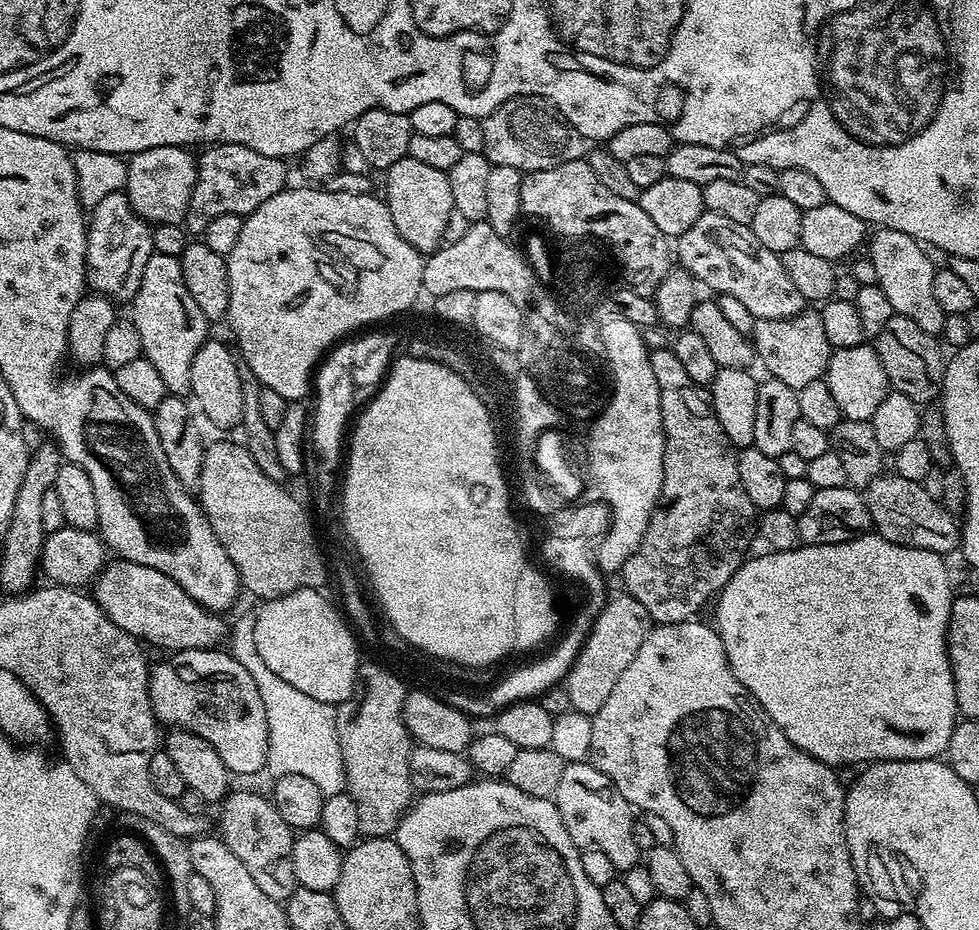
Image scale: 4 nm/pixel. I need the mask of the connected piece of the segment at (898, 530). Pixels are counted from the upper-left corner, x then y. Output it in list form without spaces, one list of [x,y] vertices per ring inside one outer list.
[[[882,474],[868,485],[866,499],[872,528],[890,542],[941,554],[949,554],[960,548],[962,528],[957,517],[948,513],[940,501],[930,498],[921,481],[895,474]]]

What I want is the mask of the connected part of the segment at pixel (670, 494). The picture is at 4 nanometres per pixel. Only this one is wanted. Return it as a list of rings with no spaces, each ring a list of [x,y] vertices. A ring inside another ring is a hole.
[[[671,347],[664,349],[651,350],[652,365],[654,366],[654,374],[658,378],[658,394],[660,395],[660,405],[662,406],[662,430],[664,431],[664,477],[662,478],[662,490],[660,491],[660,499],[657,503],[654,514],[650,518],[650,526],[646,530],[646,534],[642,538],[642,542],[638,546],[638,550],[630,558],[626,558],[623,568],[620,569],[619,579],[624,579],[623,591],[627,595],[638,598],[638,602],[642,602],[642,607],[646,609],[646,614],[650,614],[650,618],[656,624],[677,624],[683,620],[693,619],[704,608],[704,603],[708,599],[711,601],[726,586],[726,582],[730,582],[730,578],[740,565],[746,559],[744,551],[748,548],[748,539],[754,536],[754,521],[758,516],[758,509],[750,502],[750,498],[746,498],[746,490],[742,490],[742,482],[738,478],[738,462],[736,461],[738,452],[730,442],[730,438],[726,438],[726,430],[722,430],[722,426],[718,426],[715,422],[710,422],[706,415],[706,404],[700,400],[696,400],[696,392],[698,385],[690,378],[690,374],[686,374],[686,369],[682,367],[682,361],[679,360],[678,354],[672,352]]]

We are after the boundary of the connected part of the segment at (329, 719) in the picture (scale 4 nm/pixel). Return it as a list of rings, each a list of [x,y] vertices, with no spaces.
[[[255,615],[240,616],[231,621],[232,657],[246,670],[250,670],[250,678],[254,678],[254,686],[258,686],[258,694],[262,694],[262,706],[266,706],[266,722],[268,723],[268,762],[267,771],[273,777],[282,774],[299,774],[308,781],[318,785],[324,797],[337,795],[345,791],[346,774],[342,762],[342,750],[338,746],[338,730],[336,729],[336,708],[326,702],[318,702],[318,698],[310,698],[302,694],[290,682],[278,678],[266,662],[258,654],[258,645],[254,642]]]

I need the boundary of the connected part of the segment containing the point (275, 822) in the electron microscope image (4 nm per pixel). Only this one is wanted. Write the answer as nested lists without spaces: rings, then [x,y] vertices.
[[[229,791],[222,801],[224,809],[220,812],[219,835],[224,844],[234,850],[234,855],[250,870],[250,875],[254,877],[254,883],[258,885],[270,898],[287,902],[290,894],[298,887],[294,878],[294,862],[292,861],[292,842],[294,839],[294,829],[286,826],[282,822],[282,814],[272,805],[271,799],[267,795],[259,796],[256,792],[236,792]]]

